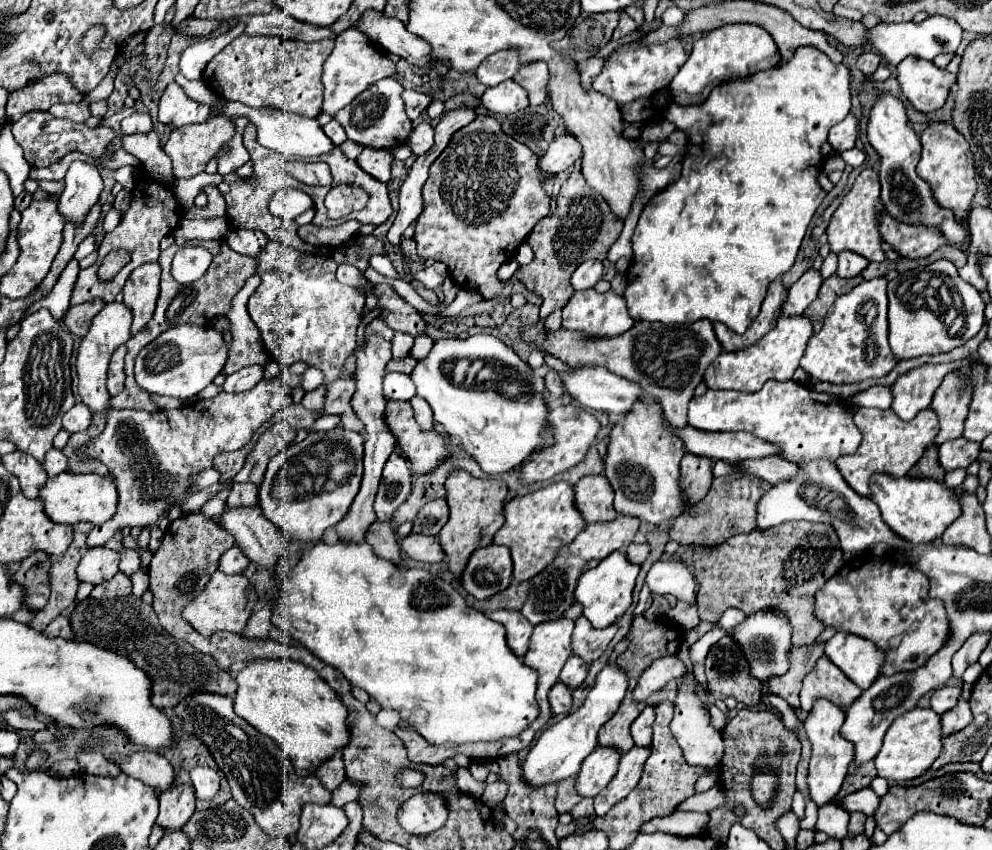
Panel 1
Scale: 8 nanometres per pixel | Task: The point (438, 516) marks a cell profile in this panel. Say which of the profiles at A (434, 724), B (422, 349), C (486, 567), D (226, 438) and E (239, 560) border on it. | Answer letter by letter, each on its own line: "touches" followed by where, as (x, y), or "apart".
A: apart
B: apart
C: apart
D: apart
E: apart

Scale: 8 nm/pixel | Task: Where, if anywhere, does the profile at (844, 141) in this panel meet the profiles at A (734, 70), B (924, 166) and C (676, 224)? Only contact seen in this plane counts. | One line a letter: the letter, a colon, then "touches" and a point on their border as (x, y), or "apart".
A: apart
B: apart
C: touches (836, 124)

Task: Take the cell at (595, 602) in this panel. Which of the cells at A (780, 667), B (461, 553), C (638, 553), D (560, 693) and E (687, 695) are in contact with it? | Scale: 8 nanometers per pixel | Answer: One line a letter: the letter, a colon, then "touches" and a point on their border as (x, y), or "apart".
A: apart
B: apart
C: touches (629, 561)
D: apart
E: apart

